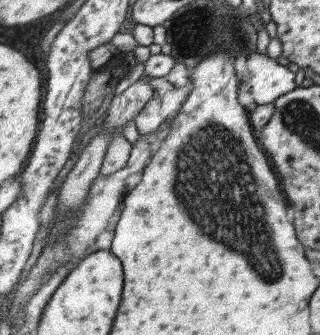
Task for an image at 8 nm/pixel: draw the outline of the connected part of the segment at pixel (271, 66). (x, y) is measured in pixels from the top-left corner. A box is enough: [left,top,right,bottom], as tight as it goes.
[245,51,296,106]

